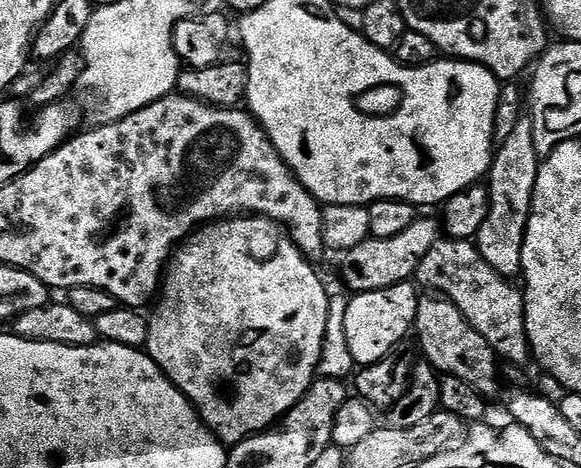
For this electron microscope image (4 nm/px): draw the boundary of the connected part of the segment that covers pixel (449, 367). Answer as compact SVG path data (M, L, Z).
M442 295L420 296L413 333L419 336L417 345L422 356L440 375L465 379L465 383L488 399L498 395L500 358L495 348L470 325L452 301Z

